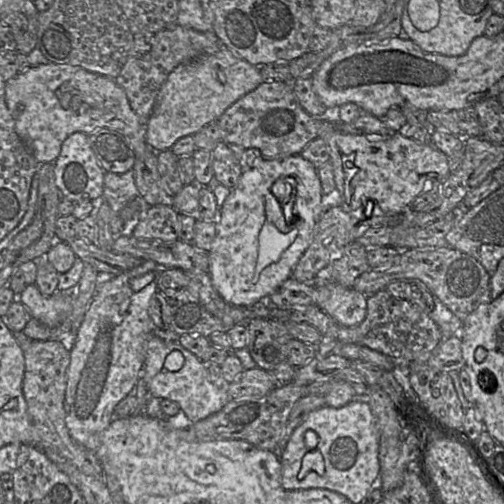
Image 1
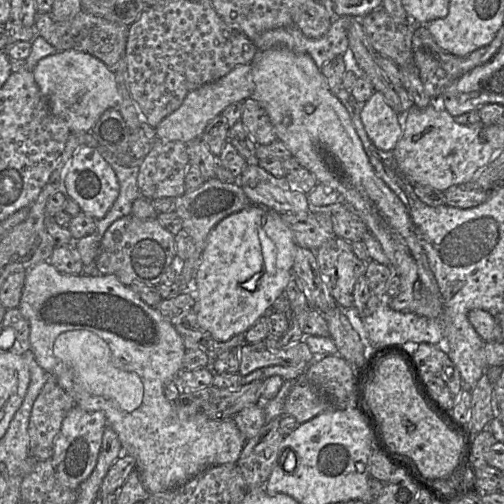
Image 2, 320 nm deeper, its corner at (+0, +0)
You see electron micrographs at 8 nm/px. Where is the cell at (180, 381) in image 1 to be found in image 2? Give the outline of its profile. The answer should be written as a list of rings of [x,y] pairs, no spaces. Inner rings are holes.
[[[49,261],[40,262],[26,271],[24,288],[18,309],[29,323],[30,348],[38,365],[56,378],[57,383],[72,397],[75,406],[89,412],[100,411],[104,413],[107,425],[118,436],[122,454],[130,455],[136,460],[136,470],[139,473],[140,480],[150,494],[179,487],[211,466],[237,462],[246,440],[232,418],[211,419],[199,412],[196,406],[180,405],[177,400],[168,401],[166,399],[164,385],[168,381],[176,379],[178,373],[182,370],[182,359],[186,351],[183,341],[175,327],[164,319],[155,307],[147,305],[129,286],[121,283],[116,276],[68,275],[58,271]],[[121,359],[124,359],[127,364],[121,364]],[[118,367],[121,367],[122,370],[118,369]]]

